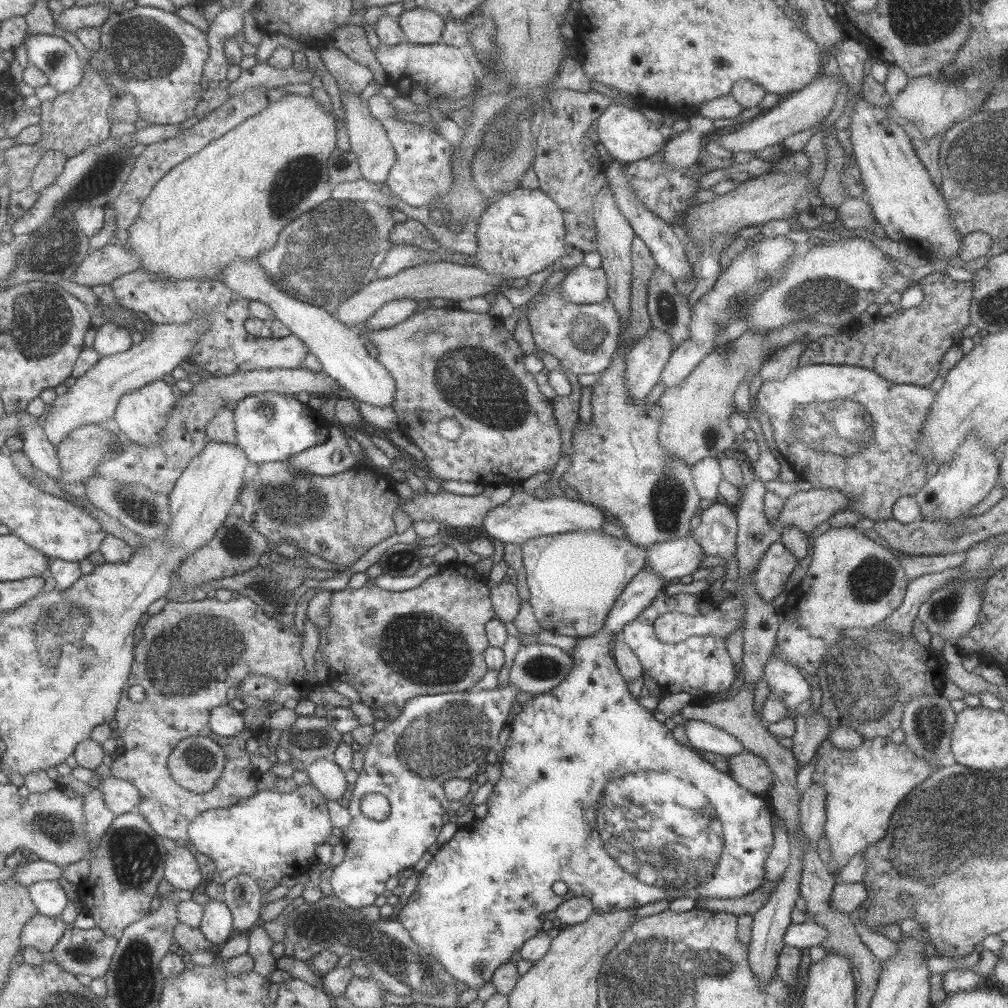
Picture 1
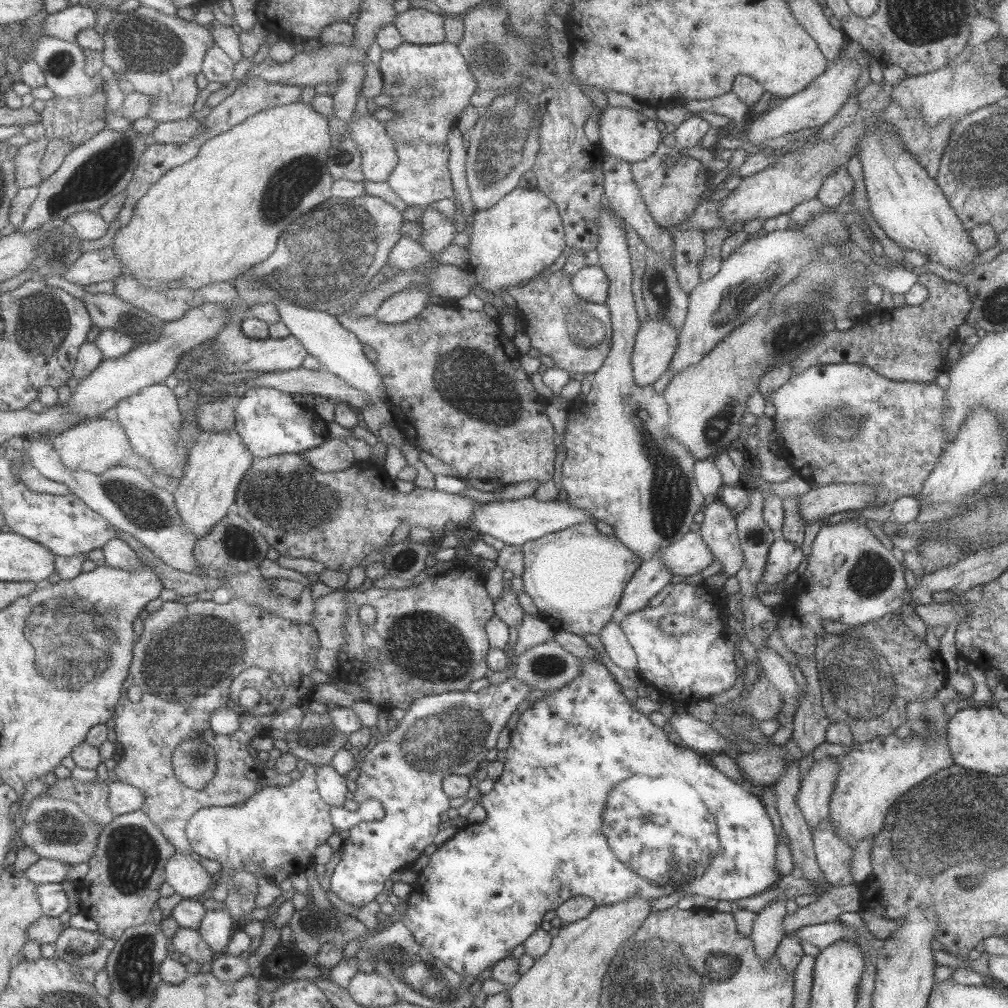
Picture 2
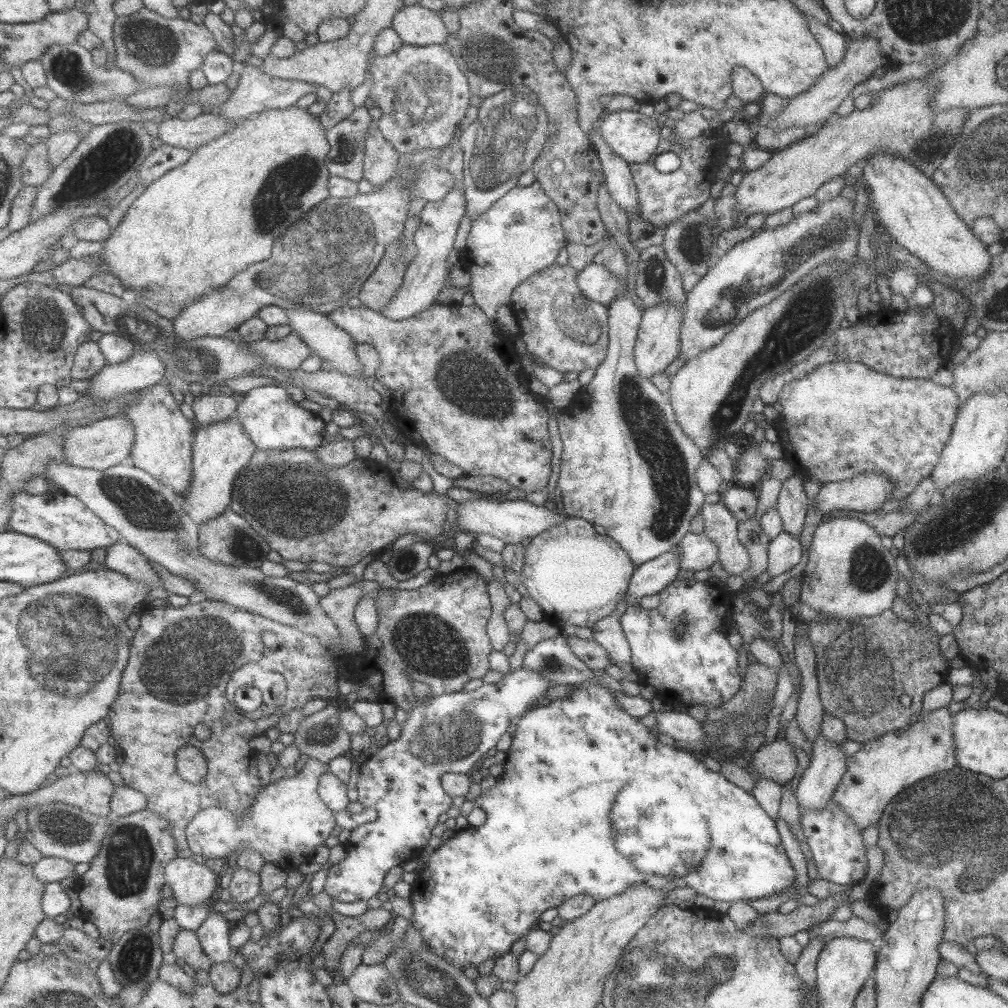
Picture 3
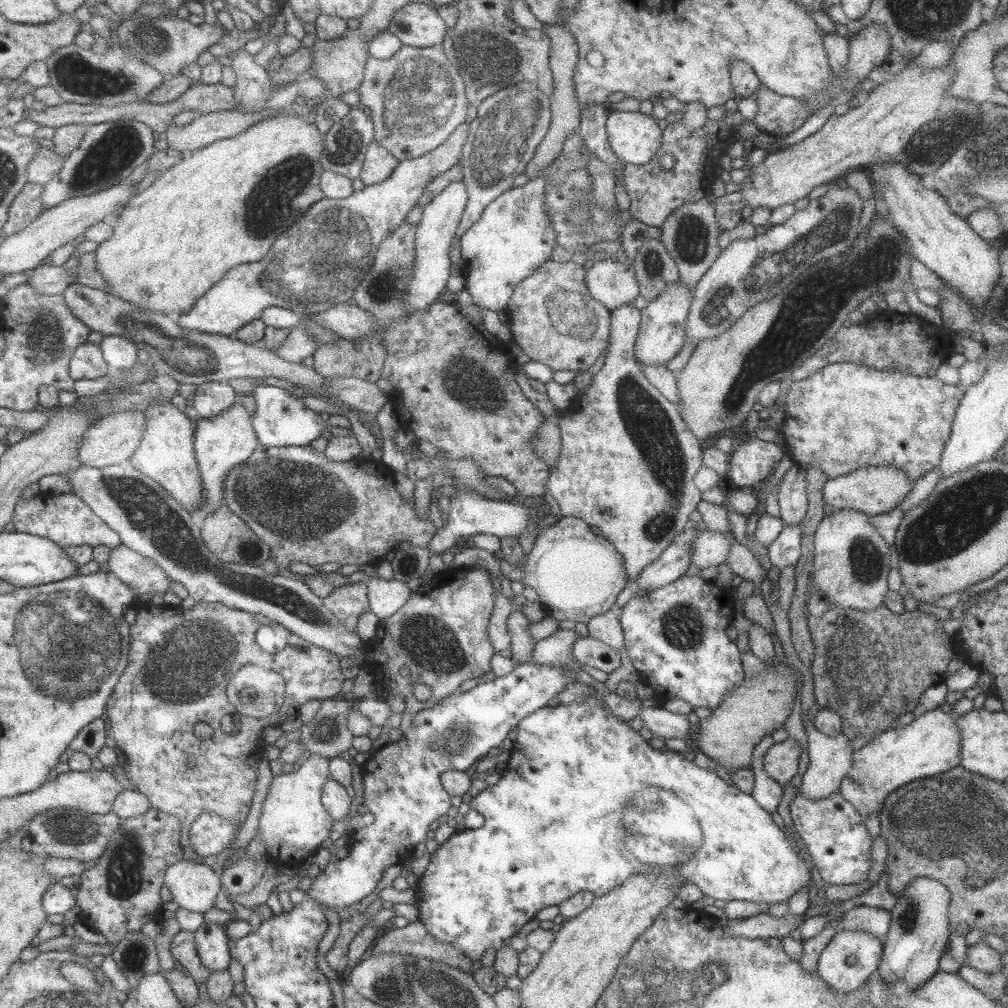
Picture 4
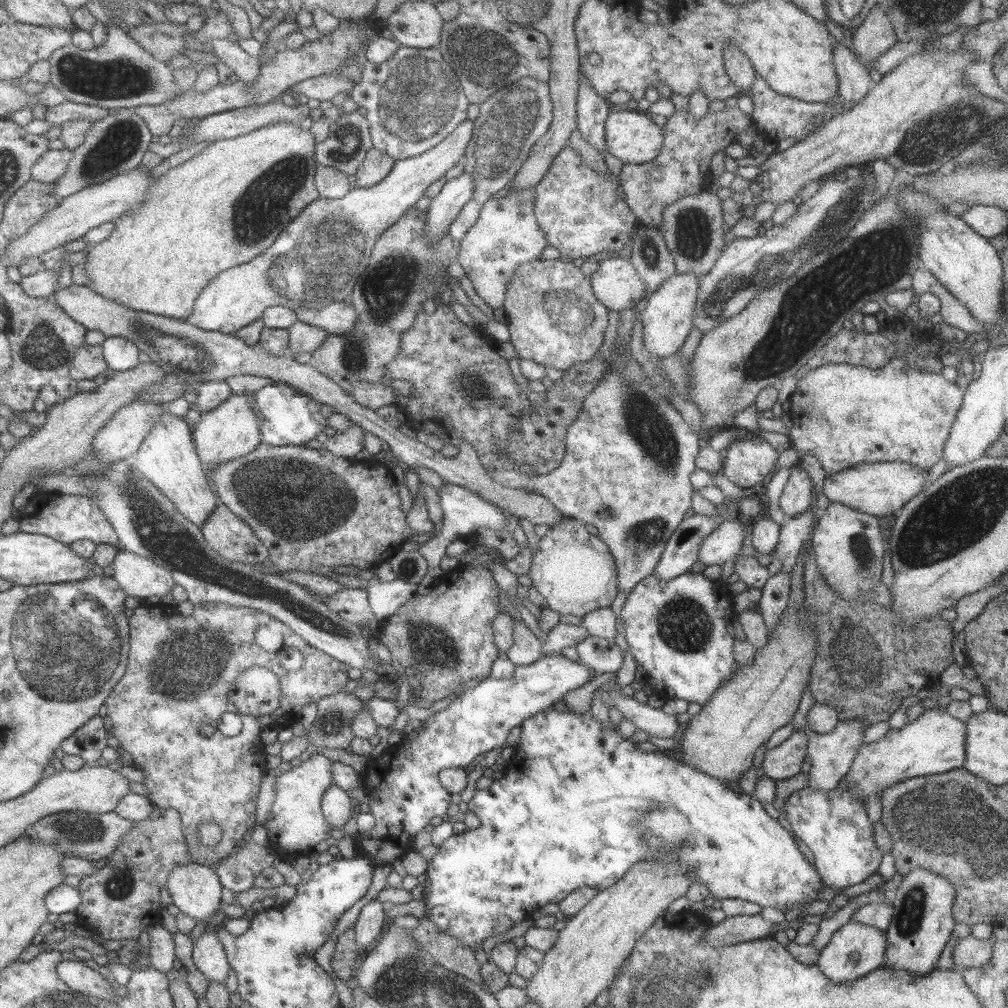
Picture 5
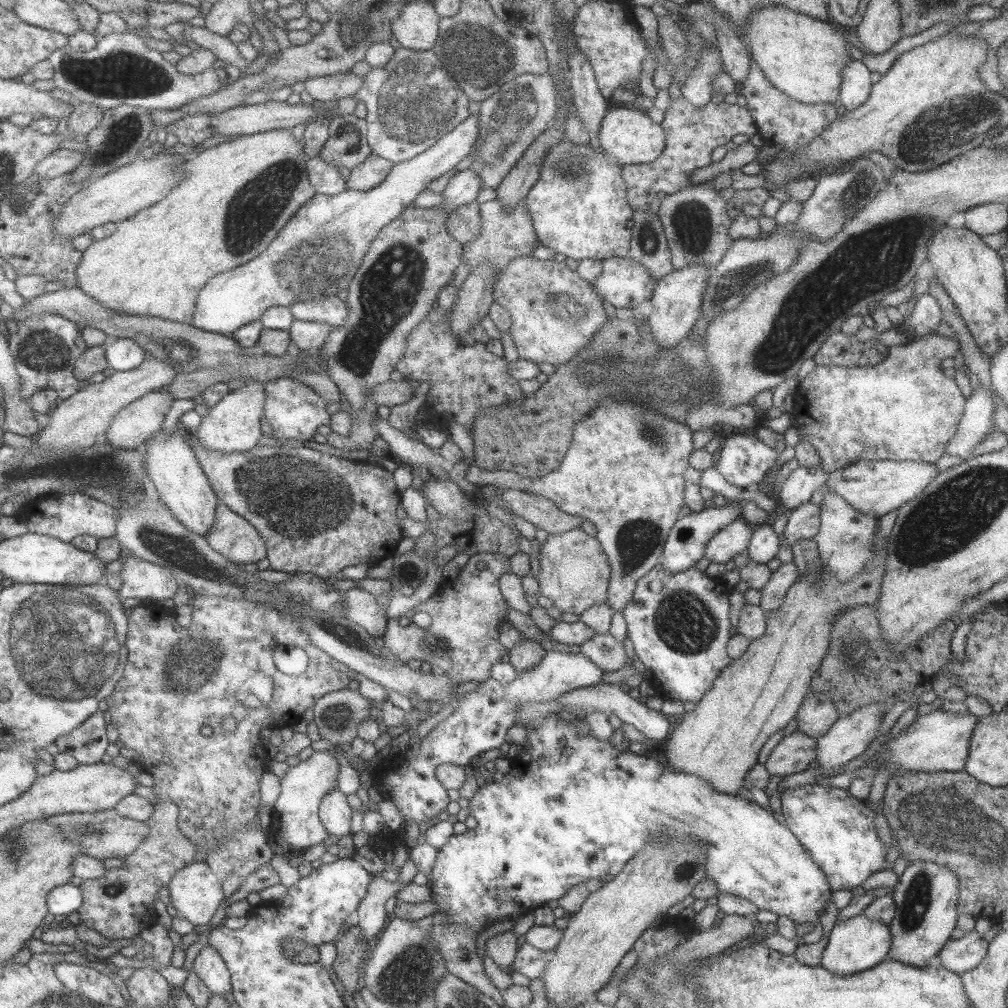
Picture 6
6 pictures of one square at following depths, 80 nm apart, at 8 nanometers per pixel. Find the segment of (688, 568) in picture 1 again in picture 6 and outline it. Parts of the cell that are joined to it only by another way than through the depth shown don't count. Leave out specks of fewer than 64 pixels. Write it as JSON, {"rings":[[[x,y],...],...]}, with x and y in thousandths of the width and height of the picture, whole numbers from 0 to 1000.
{"rings":[[[728,516],[719,524],[709,529],[701,539],[698,546],[698,553],[705,558],[719,559],[727,556],[729,552],[735,550],[741,544],[743,535],[747,528],[747,522]]]}

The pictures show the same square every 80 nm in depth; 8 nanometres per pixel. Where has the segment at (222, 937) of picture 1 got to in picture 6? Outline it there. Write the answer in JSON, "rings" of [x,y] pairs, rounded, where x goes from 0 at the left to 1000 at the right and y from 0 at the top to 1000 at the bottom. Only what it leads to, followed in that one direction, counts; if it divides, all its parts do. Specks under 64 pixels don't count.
{"rings":[[[206,937],[192,950],[190,964],[197,969],[208,986],[223,988],[230,983],[223,955]]]}

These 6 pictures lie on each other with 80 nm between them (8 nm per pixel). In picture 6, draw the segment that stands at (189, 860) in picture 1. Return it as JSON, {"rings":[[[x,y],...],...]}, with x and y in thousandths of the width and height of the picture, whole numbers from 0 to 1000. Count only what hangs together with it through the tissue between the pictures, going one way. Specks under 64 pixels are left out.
{"rings":[[[192,855],[177,864],[166,877],[166,881],[168,882],[169,896],[176,904],[177,909],[186,913],[194,922],[207,916],[217,901],[217,896],[223,892],[217,871],[209,865],[202,855]]]}

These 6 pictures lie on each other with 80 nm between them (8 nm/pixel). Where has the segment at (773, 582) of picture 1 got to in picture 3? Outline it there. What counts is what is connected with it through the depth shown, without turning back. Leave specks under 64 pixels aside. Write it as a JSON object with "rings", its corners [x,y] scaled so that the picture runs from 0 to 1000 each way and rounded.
{"rings":[[[775,527],[762,540],[762,561],[760,565],[766,573],[778,568],[795,556],[794,538],[790,532]]]}

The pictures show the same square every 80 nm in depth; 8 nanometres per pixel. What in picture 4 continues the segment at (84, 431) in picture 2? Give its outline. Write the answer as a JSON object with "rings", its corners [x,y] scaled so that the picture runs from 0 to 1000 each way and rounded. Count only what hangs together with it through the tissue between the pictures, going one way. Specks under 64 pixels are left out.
{"rings":[[[126,407],[109,411],[91,422],[86,428],[79,446],[81,460],[100,464],[130,456],[142,430],[144,430],[144,410],[142,408]]]}

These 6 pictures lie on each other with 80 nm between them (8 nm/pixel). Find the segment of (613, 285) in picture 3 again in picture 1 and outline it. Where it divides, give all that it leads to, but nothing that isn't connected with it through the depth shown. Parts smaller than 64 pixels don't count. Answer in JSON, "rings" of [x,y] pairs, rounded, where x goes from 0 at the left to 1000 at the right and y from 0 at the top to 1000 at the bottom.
{"rings":[[[576,262],[566,265],[560,274],[556,291],[568,302],[592,302],[602,296],[602,283],[596,265],[586,267]]]}

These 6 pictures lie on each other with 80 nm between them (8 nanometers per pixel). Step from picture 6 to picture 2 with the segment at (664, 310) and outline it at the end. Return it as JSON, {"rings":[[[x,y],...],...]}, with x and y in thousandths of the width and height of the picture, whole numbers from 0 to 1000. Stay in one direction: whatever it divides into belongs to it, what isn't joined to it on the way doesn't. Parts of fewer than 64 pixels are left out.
{"rings":[[[642,315],[633,323],[626,349],[626,369],[632,385],[647,383],[664,366],[673,329],[658,315]]]}

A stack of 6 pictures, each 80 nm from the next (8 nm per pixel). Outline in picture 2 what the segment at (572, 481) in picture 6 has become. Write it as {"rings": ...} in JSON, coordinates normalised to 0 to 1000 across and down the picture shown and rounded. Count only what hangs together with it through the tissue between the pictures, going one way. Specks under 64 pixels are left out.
{"rings":[[[599,206],[595,207],[595,225],[593,230],[593,242],[589,246],[592,250],[591,262],[598,267],[600,274],[603,276],[603,293],[601,296],[601,303],[605,312],[605,322],[607,330],[605,333],[604,350],[598,357],[596,365],[588,369],[588,378],[586,379],[586,387],[583,391],[580,391],[578,395],[578,405],[574,407],[578,413],[576,415],[564,415],[566,423],[563,425],[563,431],[559,431],[559,446],[561,446],[561,455],[558,458],[557,467],[557,483],[563,491],[562,498],[568,505],[578,505],[579,508],[583,508],[590,518],[600,518],[604,520],[608,525],[609,533],[615,536],[626,548],[629,548],[635,555],[641,556],[642,554],[650,552],[657,544],[668,540],[674,536],[682,527],[685,526],[685,522],[688,519],[697,505],[697,495],[693,486],[691,485],[688,475],[688,460],[690,454],[687,453],[682,443],[674,440],[672,437],[668,437],[664,431],[662,431],[662,420],[664,420],[664,413],[662,413],[662,401],[658,397],[657,391],[652,391],[648,387],[647,383],[636,383],[632,385],[630,379],[628,379],[628,369],[626,369],[626,349],[629,342],[630,332],[633,328],[633,313],[631,306],[629,305],[629,298],[627,297],[627,266],[625,263],[625,256],[622,246],[622,241],[619,237],[619,228],[617,225],[618,218],[613,218],[612,213],[608,210],[601,210]]]}

